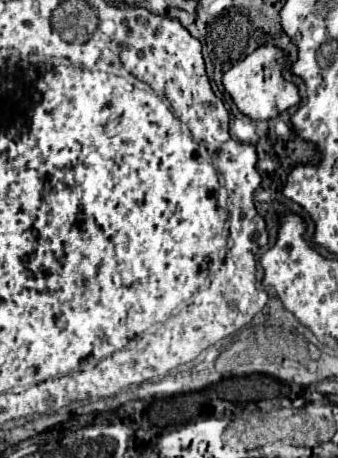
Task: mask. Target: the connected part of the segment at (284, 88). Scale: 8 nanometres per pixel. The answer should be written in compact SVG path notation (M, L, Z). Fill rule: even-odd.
M263 45L255 49L251 55L247 55L243 61L233 65L223 75L223 87L233 97L237 109L243 115L251 117L253 121L275 119L289 107L299 105L302 100L297 87L281 77L281 67L283 67L283 53L273 45Z

